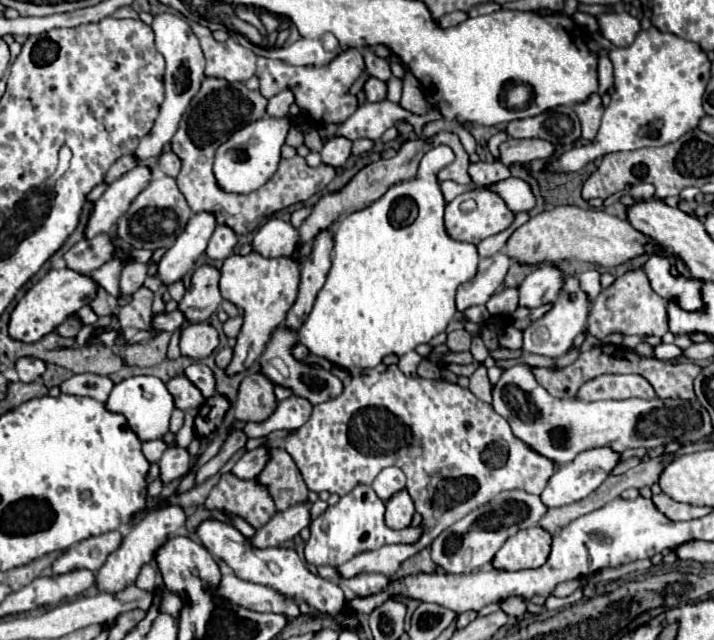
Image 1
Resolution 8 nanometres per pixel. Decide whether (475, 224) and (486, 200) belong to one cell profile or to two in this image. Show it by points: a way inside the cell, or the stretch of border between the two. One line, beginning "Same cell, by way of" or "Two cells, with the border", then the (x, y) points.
Same cell, by way of (484, 213)

